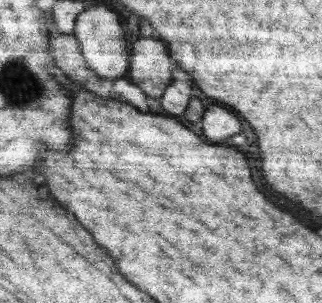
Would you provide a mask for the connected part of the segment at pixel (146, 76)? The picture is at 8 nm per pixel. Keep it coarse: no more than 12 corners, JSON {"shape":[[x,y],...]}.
{"shape":[[156,39],[130,44],[130,81],[158,98],[172,79],[168,47]]}

